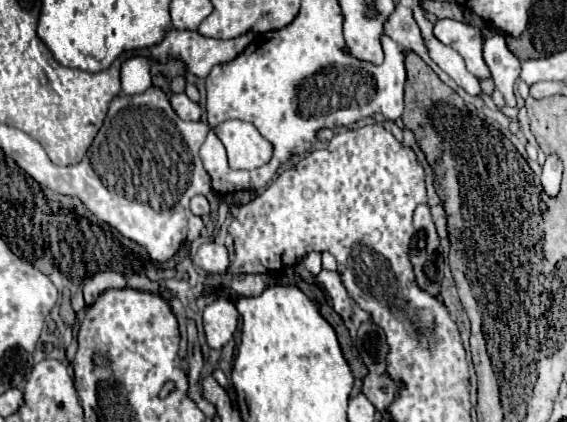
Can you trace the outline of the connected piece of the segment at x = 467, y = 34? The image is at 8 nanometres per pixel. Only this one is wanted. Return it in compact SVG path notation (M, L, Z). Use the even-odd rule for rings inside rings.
M440 19L434 23L434 37L448 47L454 47L466 61L466 67L476 77L490 77L490 71L482 59L482 35L480 29L456 19Z

